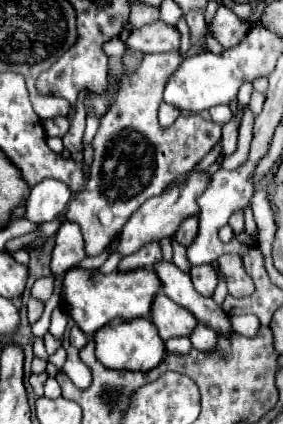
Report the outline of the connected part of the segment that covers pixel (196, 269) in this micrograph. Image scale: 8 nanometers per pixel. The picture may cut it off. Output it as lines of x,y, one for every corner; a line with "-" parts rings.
205,264
205,266
193,266
189,270
191,274
191,280
193,280
193,286
199,294
203,296
213,296
215,288
217,288
217,272
213,270
213,266

